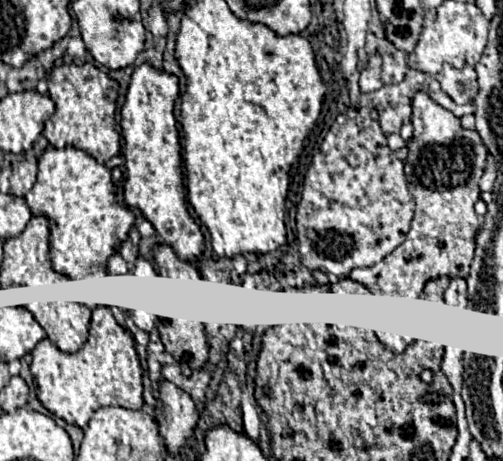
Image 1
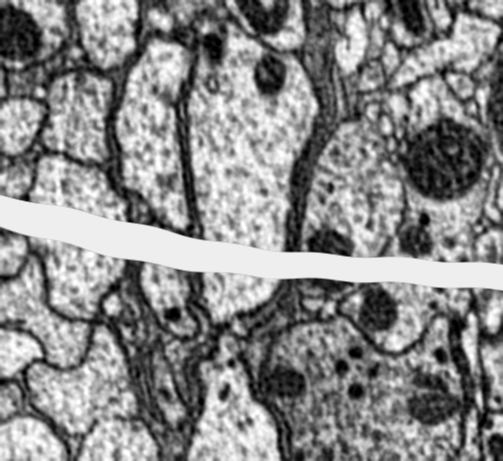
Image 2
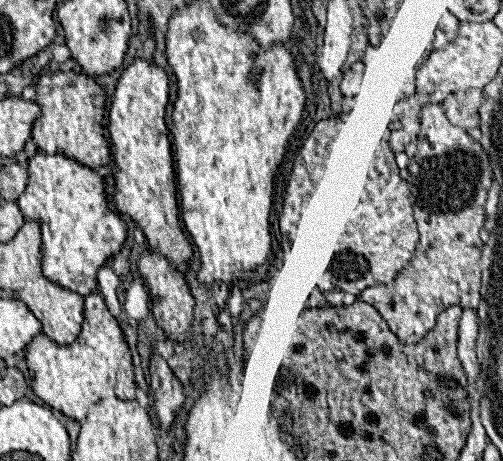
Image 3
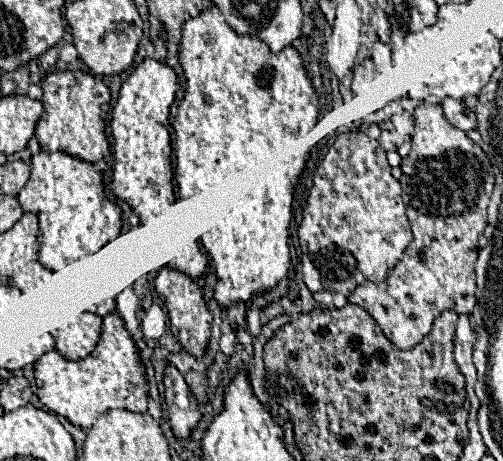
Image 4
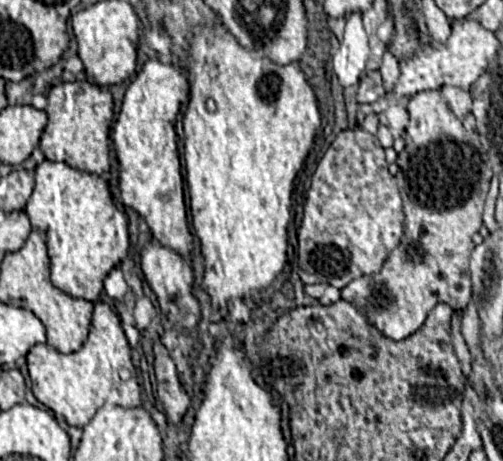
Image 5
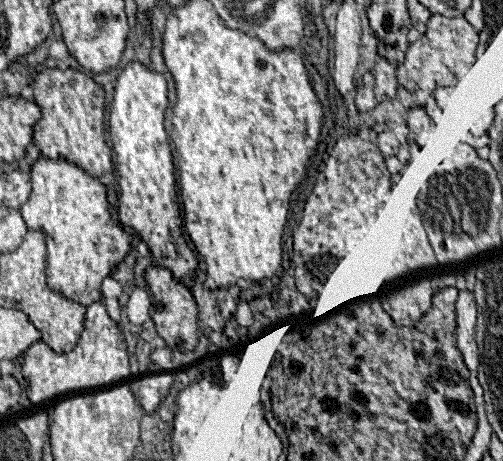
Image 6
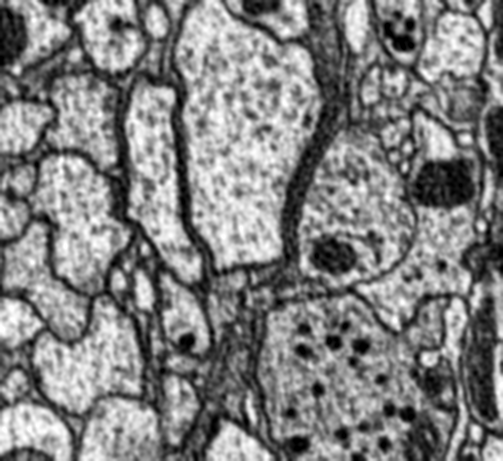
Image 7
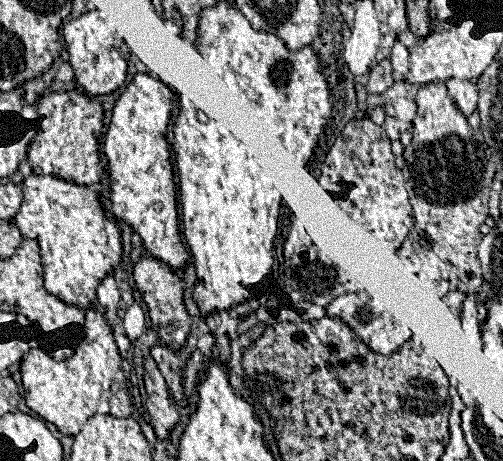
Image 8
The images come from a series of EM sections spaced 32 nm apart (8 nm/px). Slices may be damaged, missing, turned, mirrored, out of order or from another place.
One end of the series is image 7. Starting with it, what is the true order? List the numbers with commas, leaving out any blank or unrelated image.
7, 1, 6, 3, 4, 8, 5, 2

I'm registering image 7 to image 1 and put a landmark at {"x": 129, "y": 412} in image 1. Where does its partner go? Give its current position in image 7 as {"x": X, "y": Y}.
{"x": 129, "y": 402}

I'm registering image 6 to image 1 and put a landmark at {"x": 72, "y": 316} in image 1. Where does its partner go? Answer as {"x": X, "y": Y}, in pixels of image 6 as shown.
{"x": 67, "y": 314}

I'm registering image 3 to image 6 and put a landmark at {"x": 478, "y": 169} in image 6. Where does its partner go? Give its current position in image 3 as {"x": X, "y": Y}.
{"x": 468, "y": 153}

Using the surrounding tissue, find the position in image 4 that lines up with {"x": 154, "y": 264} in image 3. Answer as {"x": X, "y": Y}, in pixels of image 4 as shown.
{"x": 172, "y": 283}

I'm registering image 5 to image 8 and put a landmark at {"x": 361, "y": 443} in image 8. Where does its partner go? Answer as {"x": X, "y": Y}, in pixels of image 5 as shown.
{"x": 372, "y": 431}

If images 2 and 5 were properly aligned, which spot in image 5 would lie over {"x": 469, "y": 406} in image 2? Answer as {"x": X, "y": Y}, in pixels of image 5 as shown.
{"x": 470, "y": 396}

